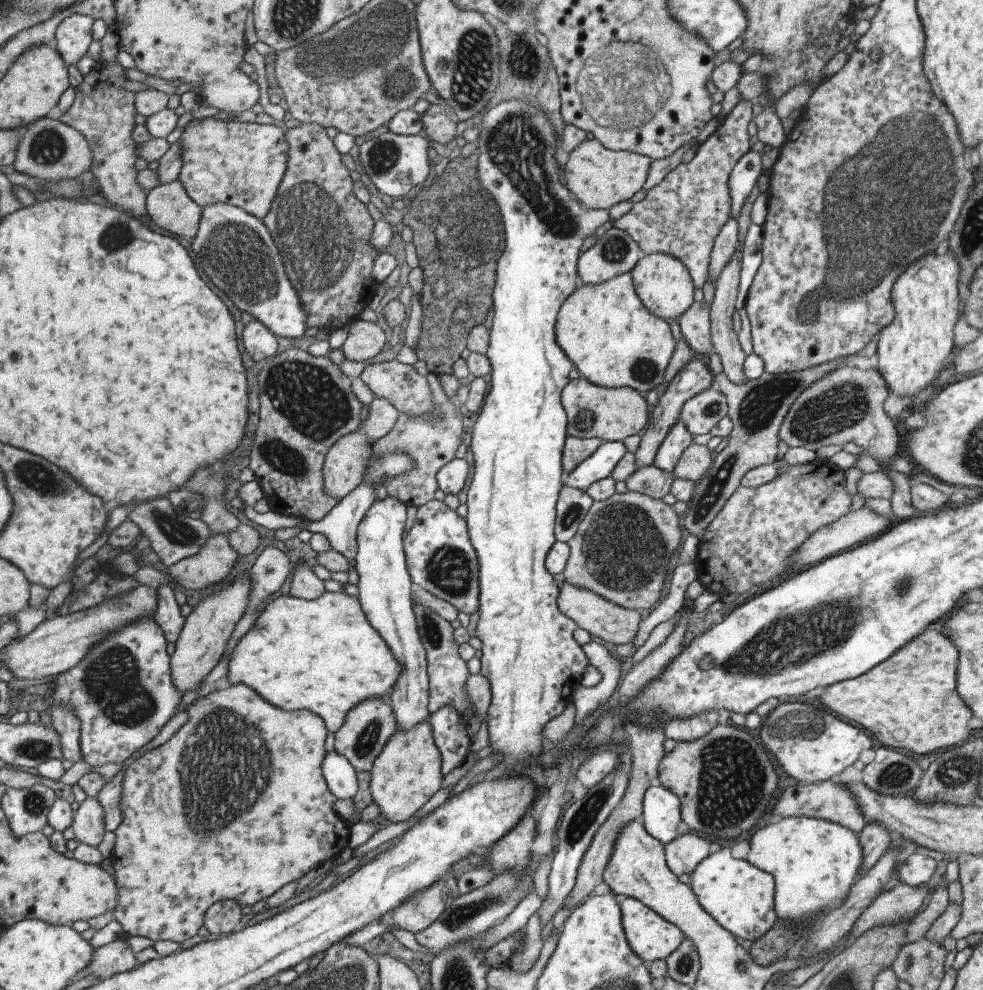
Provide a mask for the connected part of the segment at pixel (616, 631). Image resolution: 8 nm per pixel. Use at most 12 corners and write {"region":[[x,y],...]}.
{"region":[[559,579],[557,610],[611,645],[641,622],[626,609]]}

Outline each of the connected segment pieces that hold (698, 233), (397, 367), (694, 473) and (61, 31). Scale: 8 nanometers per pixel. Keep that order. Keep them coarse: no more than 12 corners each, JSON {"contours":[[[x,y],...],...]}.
{"contours":[[[738,101],[689,162],[612,226],[707,280],[749,150]],[[368,364],[358,376],[407,418],[431,412],[431,388],[411,365]],[[689,443],[673,467],[674,478],[698,481],[713,455]],[[71,14],[54,32],[53,48],[65,66],[91,44],[89,15]]]}

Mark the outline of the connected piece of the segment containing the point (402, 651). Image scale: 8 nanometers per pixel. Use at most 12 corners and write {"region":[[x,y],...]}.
{"region":[[406,505],[357,525],[359,606],[401,672],[396,730],[428,720],[423,645],[402,549]]}

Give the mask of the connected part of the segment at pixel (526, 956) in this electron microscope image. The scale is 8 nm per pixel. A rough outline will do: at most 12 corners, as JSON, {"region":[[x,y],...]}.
{"region":[[537,911],[528,917],[523,948],[506,964],[512,971],[526,973],[542,948]]}

